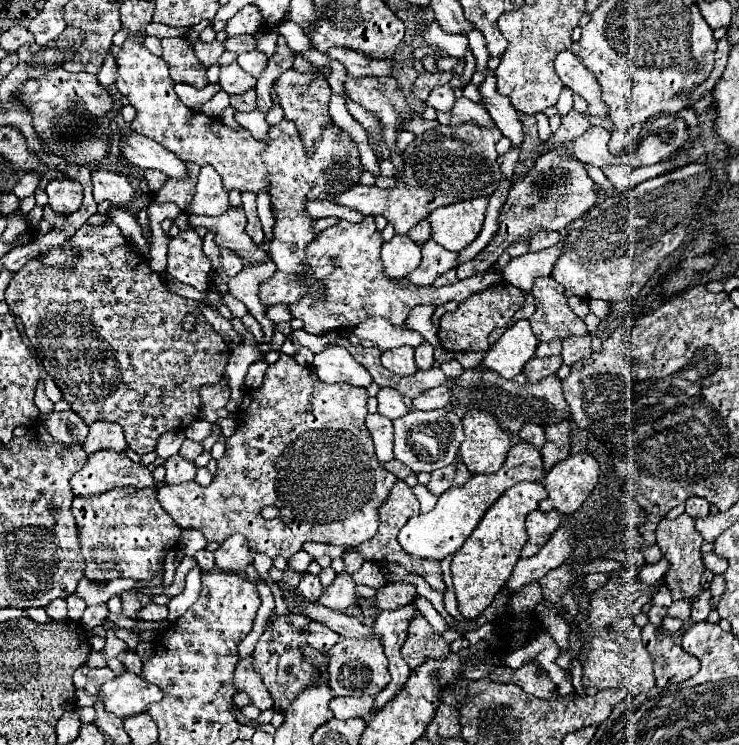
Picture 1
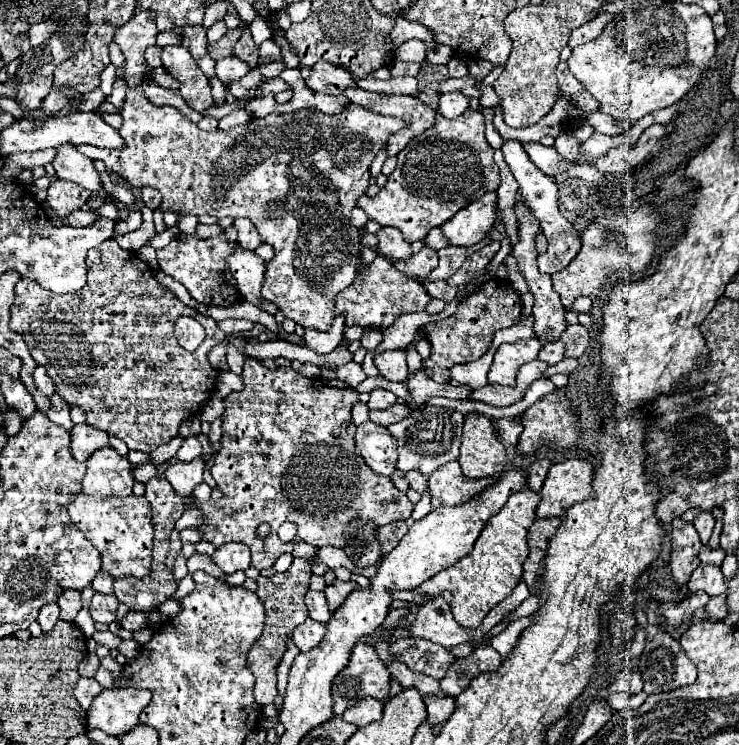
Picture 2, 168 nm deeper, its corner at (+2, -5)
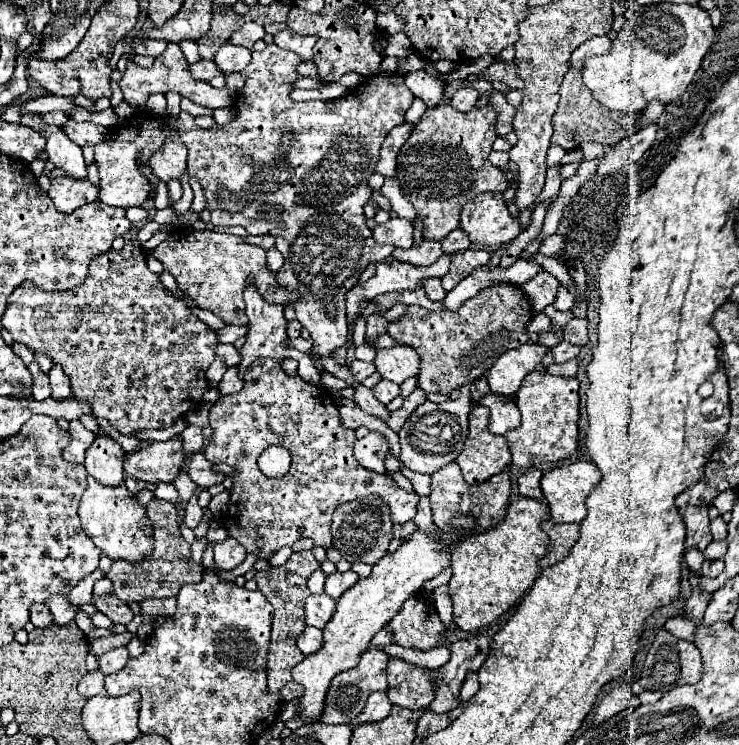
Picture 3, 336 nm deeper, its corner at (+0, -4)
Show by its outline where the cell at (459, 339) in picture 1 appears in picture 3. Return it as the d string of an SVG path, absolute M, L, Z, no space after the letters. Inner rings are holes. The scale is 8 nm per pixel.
M495 284L481 290L459 310L431 312L421 306L407 306L397 322L389 322L387 334L397 344L407 344L419 352L421 372L417 376L417 388L449 396L455 388L481 378L503 352L527 344L531 340L527 332L531 316L529 298L519 286Z

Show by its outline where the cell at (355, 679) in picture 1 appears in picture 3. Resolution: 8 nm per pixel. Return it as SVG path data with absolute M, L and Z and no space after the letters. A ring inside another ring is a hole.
M371 648L361 654L361 660L355 668L337 674L337 678L331 680L331 686L327 690L325 710L319 716L319 722L323 722L323 724L355 724L355 718L363 712L363 706L365 706L369 694L375 690L381 690L381 692L387 690L387 670L385 670L387 662L389 662L389 656L385 652Z

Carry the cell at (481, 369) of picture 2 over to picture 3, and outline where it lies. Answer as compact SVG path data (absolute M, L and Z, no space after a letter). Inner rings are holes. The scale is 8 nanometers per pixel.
M469 384L460 388L459 400L447 400L441 404L423 402L403 424L399 430L399 442L401 442L401 462L421 474L433 474L439 468L455 462L455 458L461 454L465 436L467 436L467 418L471 412L469 404Z

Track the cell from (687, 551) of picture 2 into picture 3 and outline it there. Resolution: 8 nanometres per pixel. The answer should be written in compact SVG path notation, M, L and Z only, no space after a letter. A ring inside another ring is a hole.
M709 504L689 506L683 512L683 520L687 526L687 546L697 546L703 550L713 540L709 530Z

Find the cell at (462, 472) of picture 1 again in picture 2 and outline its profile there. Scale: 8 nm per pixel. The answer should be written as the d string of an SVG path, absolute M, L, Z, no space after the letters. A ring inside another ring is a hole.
M451 461L443 467L439 467L429 477L429 489L431 489L431 503L437 505L459 505L487 489L495 479L483 477L483 479L469 479L461 473L459 461Z

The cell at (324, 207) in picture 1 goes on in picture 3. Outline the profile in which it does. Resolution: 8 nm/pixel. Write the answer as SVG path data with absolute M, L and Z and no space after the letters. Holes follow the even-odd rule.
M425 238L411 246L409 250L395 250L395 258L401 260L401 262L409 262L409 264L415 264L415 266L431 266L433 262L439 260L439 256L443 254L441 250L441 242L425 242Z

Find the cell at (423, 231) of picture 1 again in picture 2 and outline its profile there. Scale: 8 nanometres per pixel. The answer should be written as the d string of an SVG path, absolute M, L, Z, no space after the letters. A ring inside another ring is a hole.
M433 227L433 231L429 231L429 235L427 235L427 239L423 241L427 247L431 247L431 249L435 249L435 251L439 251L439 249L443 249L443 247L447 247L449 243L447 243L447 239L443 237L443 233L441 233L441 229L439 227Z

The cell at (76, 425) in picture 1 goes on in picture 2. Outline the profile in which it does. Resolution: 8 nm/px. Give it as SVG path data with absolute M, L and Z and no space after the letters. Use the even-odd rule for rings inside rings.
M53 395L53 399L51 399L51 409L49 409L47 417L49 417L53 423L65 427L67 431L71 431L73 425L75 425L75 423L71 421L71 417L69 417L69 403L63 401L59 395Z

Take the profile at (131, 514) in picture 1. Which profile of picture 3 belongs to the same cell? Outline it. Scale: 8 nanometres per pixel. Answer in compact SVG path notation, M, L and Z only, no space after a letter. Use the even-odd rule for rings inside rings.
M89 476L79 502L79 518L83 532L113 560L141 562L153 550L153 532L145 516L145 506L135 502L135 494L125 486L103 486Z

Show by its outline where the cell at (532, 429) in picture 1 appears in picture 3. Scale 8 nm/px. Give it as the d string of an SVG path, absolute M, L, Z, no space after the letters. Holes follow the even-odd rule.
M489 392L479 400L479 404L487 406L491 410L489 432L493 432L493 434L505 434L511 428L517 428L521 424L519 408L515 406L515 402L505 402L503 396Z

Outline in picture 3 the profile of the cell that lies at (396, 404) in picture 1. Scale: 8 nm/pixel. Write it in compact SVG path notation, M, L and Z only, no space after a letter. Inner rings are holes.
M381 380L381 382L377 382L377 384L373 386L373 394L375 394L375 398L377 398L379 402L389 404L393 398L399 396L399 386L395 386L395 384L389 382L389 380Z

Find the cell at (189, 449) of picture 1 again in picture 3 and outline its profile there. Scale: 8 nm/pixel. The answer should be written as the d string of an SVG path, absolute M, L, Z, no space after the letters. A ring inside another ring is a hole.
M189 424L189 426L183 430L181 438L183 438L183 448L185 448L185 452L195 454L195 452L199 452L199 450L203 448L203 436L201 436L201 428L199 428L199 426L191 426L191 424Z

